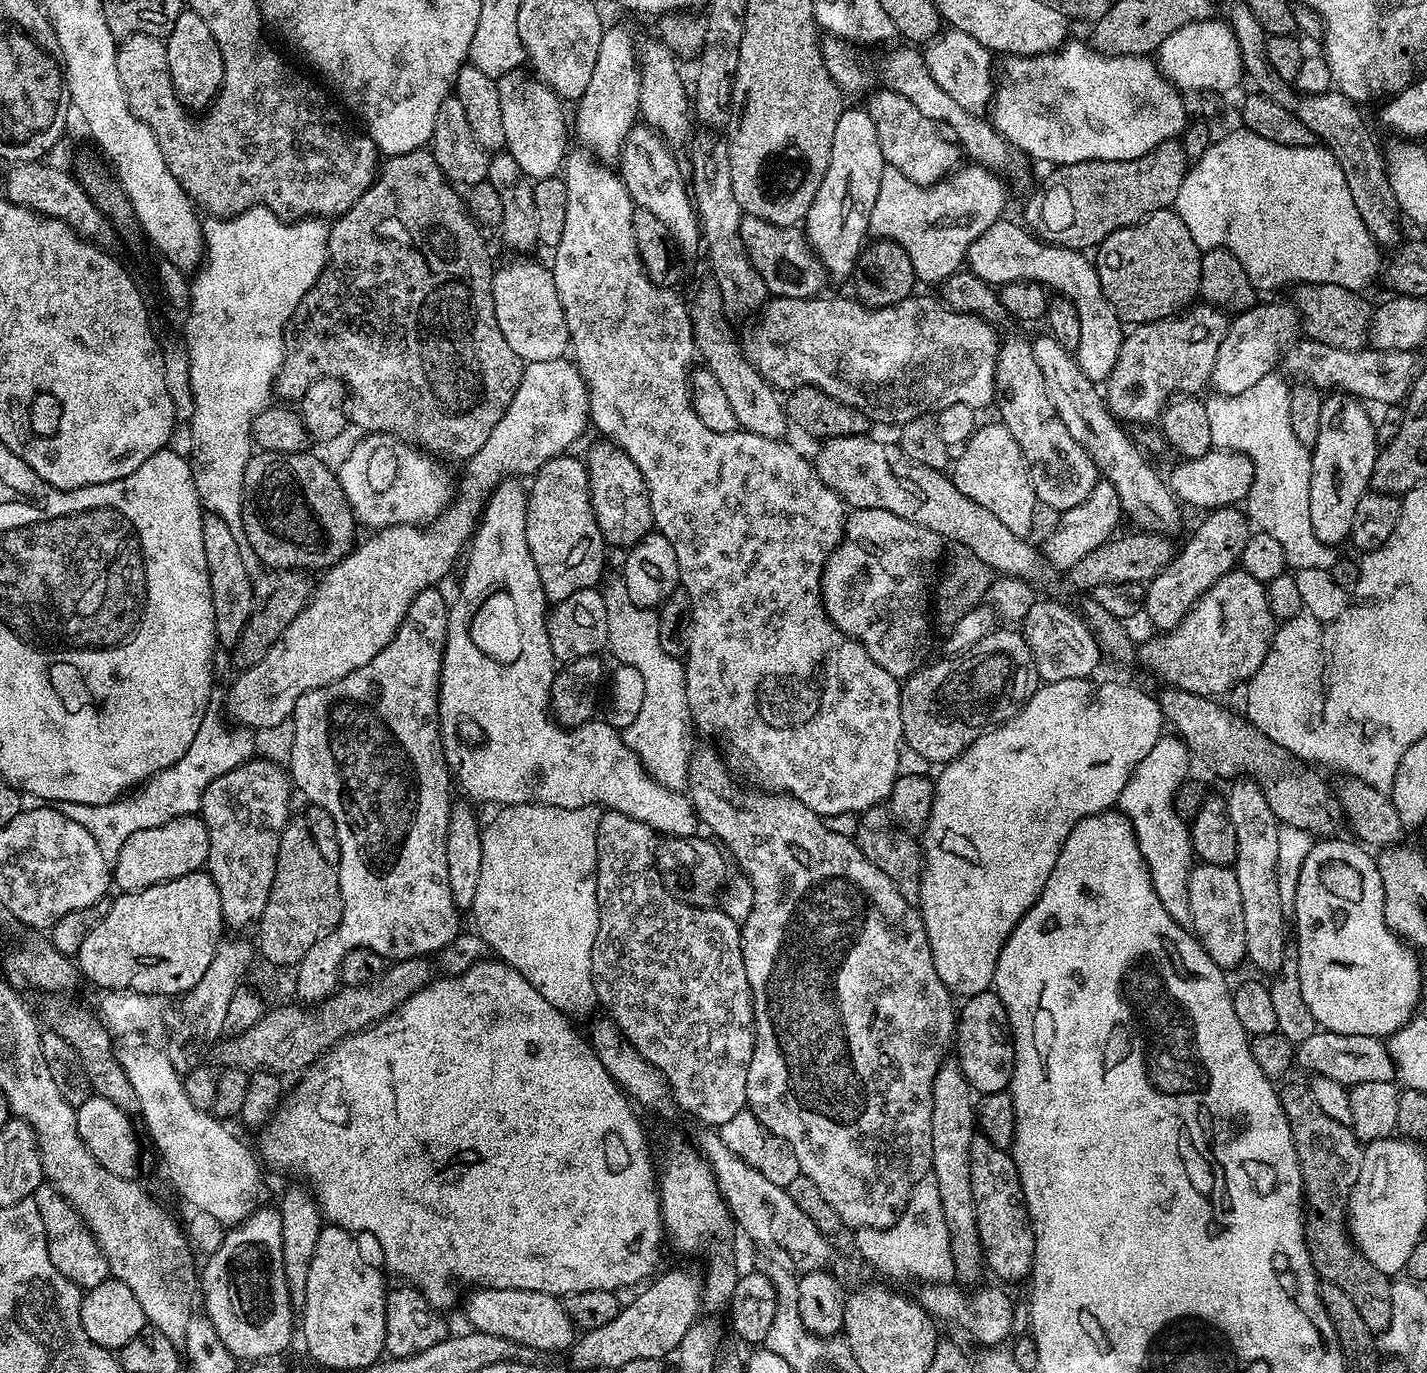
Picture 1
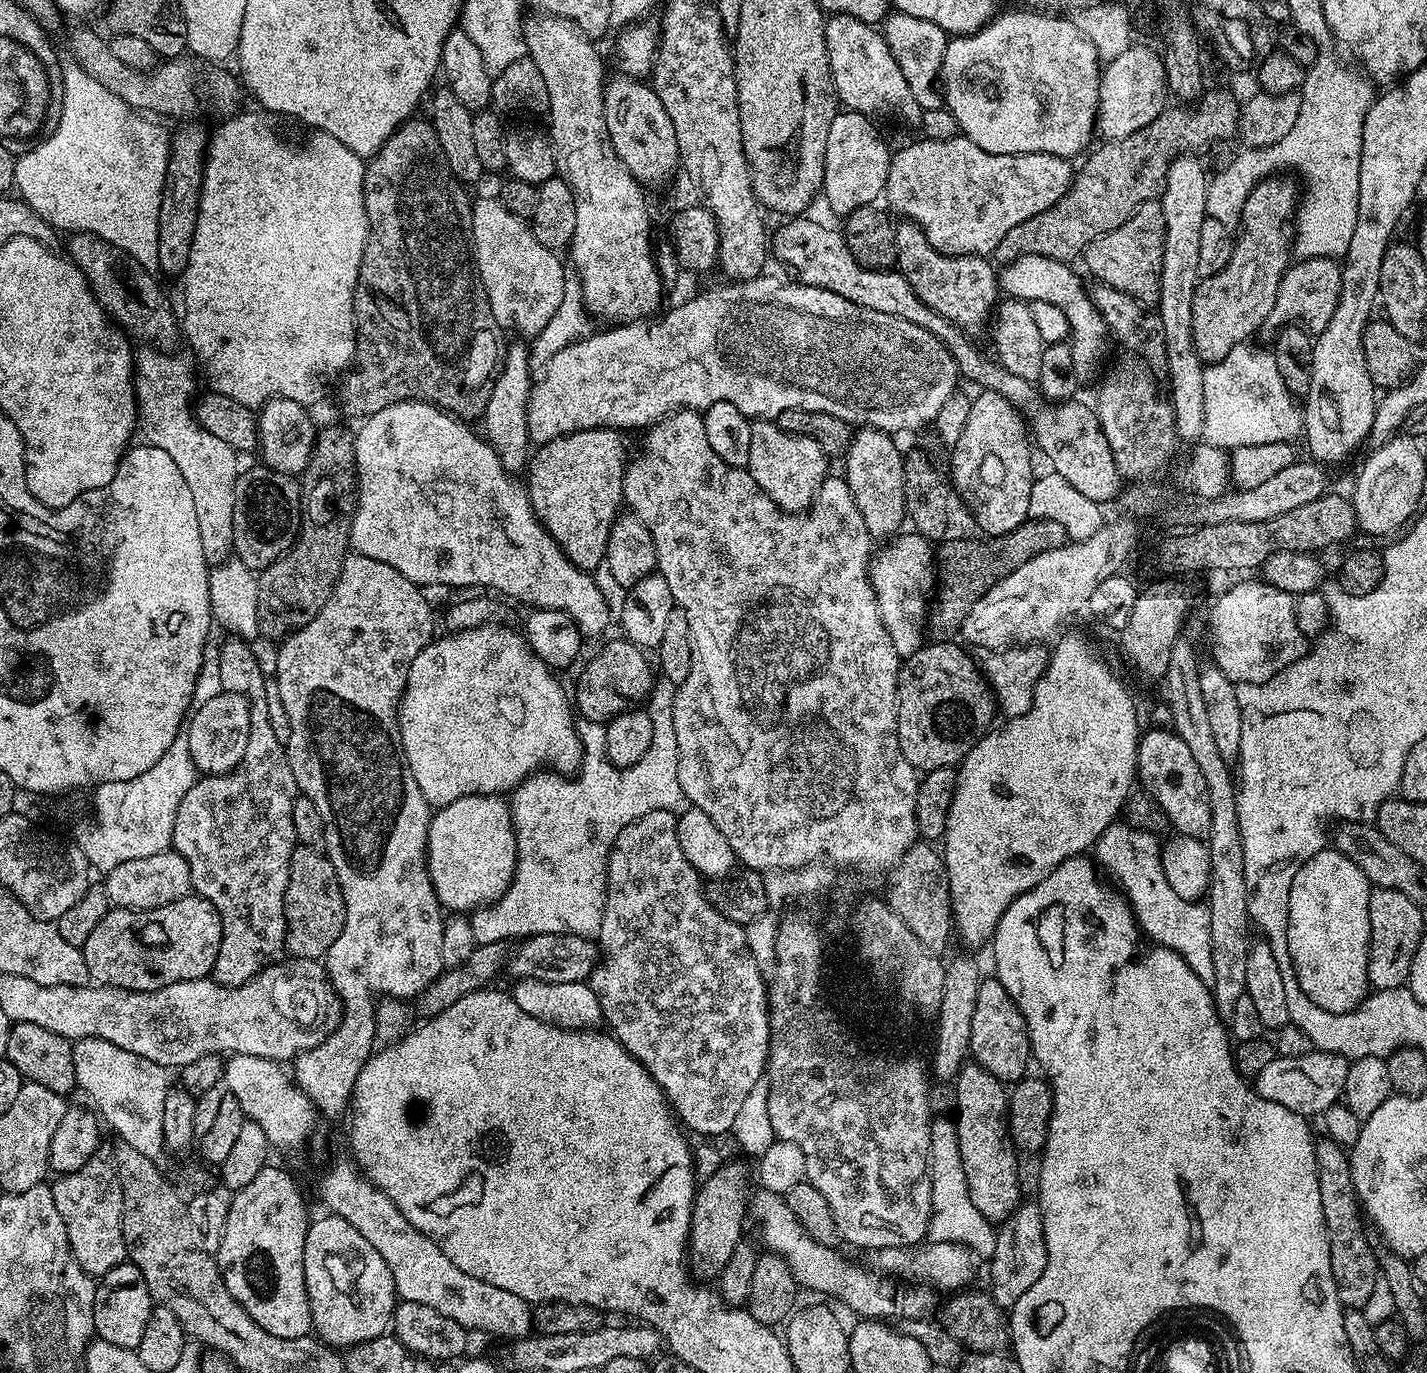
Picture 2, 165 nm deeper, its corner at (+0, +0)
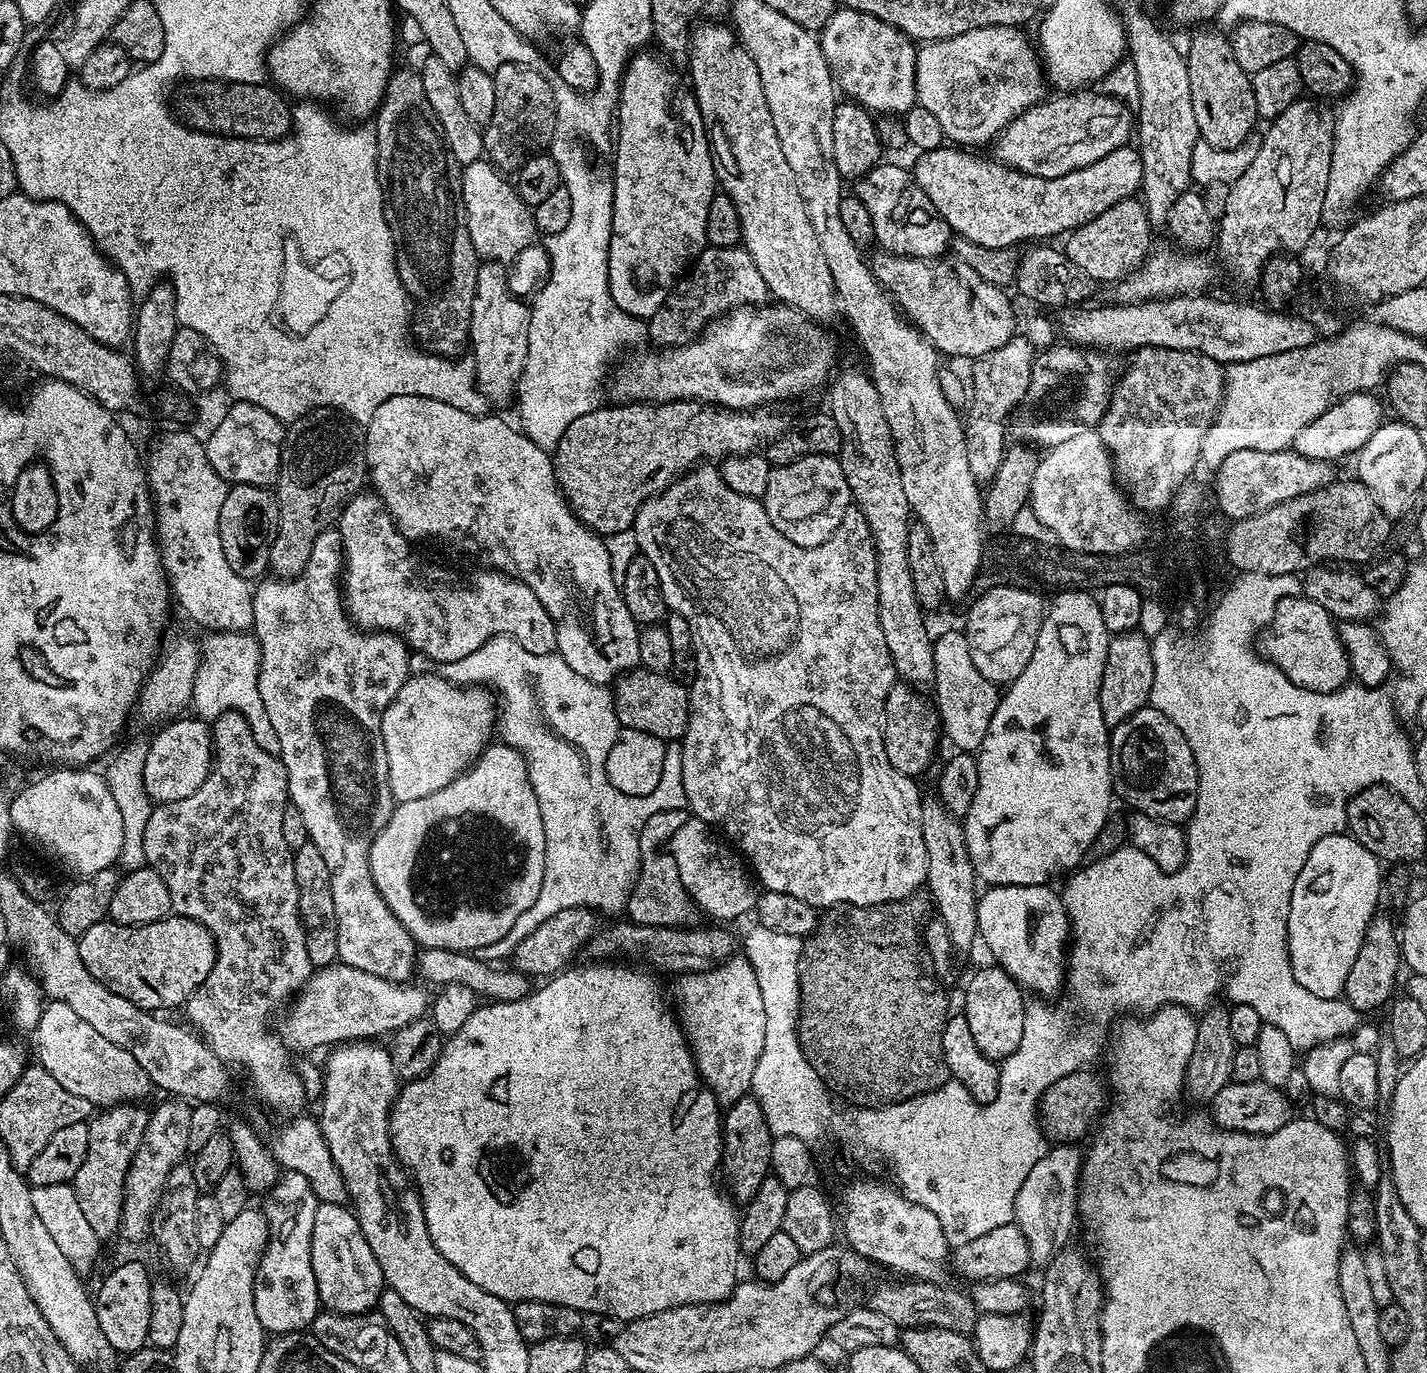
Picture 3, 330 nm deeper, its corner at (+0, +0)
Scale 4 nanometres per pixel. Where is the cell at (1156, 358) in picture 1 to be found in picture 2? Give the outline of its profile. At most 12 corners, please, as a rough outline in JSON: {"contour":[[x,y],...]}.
{"contour":[[1298,184],[1252,188],[1230,262],[1196,285],[1205,365],[1265,327],[1294,256]]}

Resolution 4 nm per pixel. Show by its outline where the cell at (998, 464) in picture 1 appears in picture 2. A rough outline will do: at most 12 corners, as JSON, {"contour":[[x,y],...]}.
{"contour":[[972,396],[950,484],[989,537],[1029,519],[1029,425]]}

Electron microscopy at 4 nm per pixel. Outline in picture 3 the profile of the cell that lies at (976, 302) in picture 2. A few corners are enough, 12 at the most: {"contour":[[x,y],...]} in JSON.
{"contour":[[875,164],[854,195],[895,256],[943,257],[953,230],[900,164]]}

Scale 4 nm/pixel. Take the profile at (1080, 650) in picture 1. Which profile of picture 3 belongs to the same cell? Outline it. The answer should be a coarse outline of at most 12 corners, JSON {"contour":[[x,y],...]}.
{"contour":[[963,631],[935,637],[935,707],[953,749],[975,753],[1001,689]]}

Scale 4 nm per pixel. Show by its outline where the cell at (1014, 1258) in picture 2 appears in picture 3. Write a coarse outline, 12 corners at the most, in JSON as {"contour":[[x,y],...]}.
{"contour":[[1049,1147],[1018,1190],[1033,1265],[1078,1228],[1082,1152]]}

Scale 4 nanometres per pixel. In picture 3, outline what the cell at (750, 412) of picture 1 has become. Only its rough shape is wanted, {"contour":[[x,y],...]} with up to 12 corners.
{"contour":[[836,456],[772,468],[762,503],[794,546],[832,537],[854,501]]}

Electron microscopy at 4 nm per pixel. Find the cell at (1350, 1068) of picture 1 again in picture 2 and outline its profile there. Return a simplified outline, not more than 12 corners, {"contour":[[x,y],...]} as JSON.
{"contour":[[1277,1056],[1254,1087],[1305,1118],[1343,1097],[1349,1061]]}

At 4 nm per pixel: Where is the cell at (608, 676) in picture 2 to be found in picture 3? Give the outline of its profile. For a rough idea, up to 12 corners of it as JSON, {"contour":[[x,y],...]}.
{"contour":[[637,666],[615,681],[621,729],[676,742],[689,689]]}

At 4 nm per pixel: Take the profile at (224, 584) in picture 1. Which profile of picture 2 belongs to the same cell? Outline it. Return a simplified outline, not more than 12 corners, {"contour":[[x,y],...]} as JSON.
{"contour":[[219,645],[246,754],[178,806],[172,848],[236,988],[286,956],[298,795],[253,645]]}

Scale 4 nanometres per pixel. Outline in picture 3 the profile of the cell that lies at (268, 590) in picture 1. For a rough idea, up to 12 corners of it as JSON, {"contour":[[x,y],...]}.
{"contour":[[291,421],[268,562],[299,575],[318,533],[365,487],[365,429]]}

